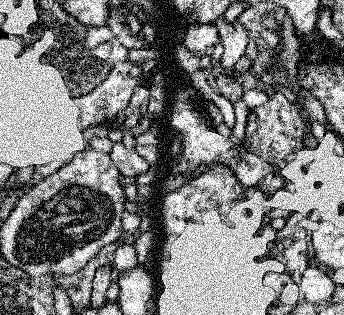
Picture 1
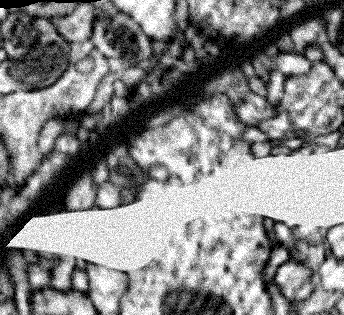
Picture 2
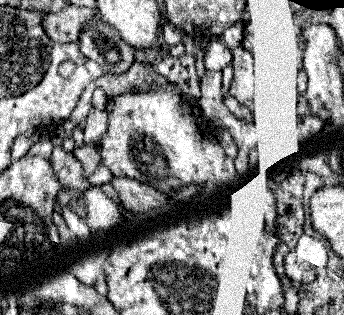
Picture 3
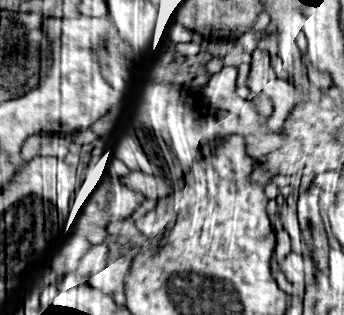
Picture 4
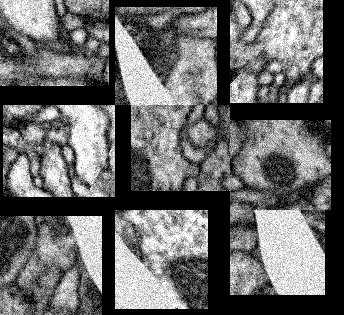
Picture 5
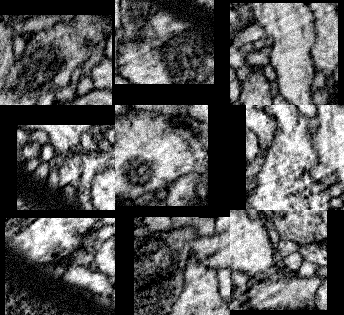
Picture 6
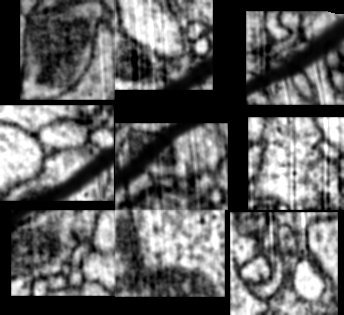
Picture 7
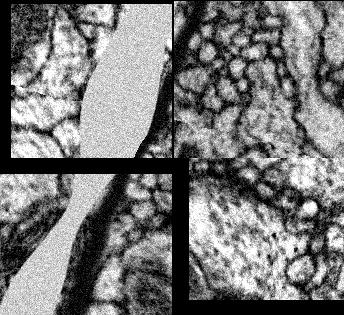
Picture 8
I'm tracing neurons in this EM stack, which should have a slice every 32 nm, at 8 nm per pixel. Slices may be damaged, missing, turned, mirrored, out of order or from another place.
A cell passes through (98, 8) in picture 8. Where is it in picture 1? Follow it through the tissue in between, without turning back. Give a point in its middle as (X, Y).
(89, 8)

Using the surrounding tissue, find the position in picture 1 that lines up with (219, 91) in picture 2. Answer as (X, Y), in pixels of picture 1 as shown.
(218, 160)

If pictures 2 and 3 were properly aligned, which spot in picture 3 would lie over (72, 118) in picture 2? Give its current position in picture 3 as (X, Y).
(51, 129)

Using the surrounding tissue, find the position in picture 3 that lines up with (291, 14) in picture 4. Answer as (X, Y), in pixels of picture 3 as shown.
(316, 23)

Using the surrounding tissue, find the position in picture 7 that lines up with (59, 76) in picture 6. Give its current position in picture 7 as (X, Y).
(50, 261)

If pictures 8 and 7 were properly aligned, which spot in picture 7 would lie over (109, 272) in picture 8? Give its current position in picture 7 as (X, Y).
(107, 221)

